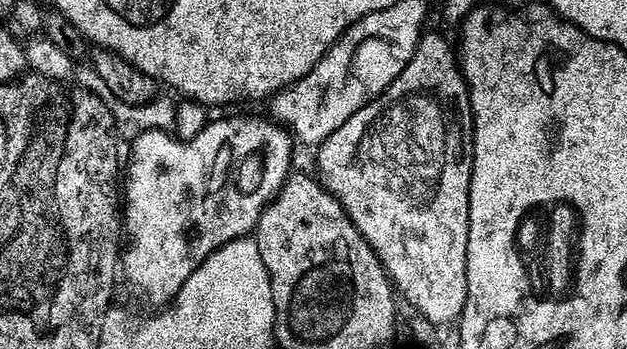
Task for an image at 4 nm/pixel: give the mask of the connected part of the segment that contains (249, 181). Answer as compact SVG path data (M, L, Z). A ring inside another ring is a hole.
M264 116L261 117L221 117L218 121L210 120L199 132L196 133L191 138L181 140L176 136L170 135L168 137L166 130L162 129L145 129L143 132L138 134L136 138L131 141L131 147L133 150L129 153L129 174L124 174L123 177L123 233L127 238L127 244L124 246L123 252L119 257L119 269L123 274L123 281L125 277L125 281L129 284L129 289L134 293L135 296L138 297L139 300L142 301L145 305L157 305L153 307L164 307L169 304L170 301L176 297L177 293L183 287L183 283L188 279L188 277L199 268L203 264L203 262L212 255L216 249L219 247L223 247L229 241L234 241L237 237L248 237L250 234L254 232L257 228L257 220L261 218L261 212L265 210L266 205L269 204L270 201L273 200L274 197L277 196L279 190L283 187L283 183L285 182L286 177L289 176L291 172L291 166L289 164L293 161L293 145L295 146L294 138L291 136L288 129L285 128L284 125L278 125L276 121L272 119L266 119Z

